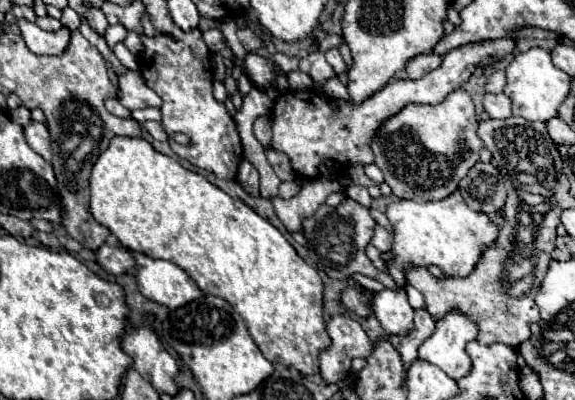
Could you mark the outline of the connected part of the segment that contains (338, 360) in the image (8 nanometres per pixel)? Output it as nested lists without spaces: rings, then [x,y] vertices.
[[[333,317],[327,323],[327,333],[331,337],[331,347],[327,347],[321,359],[321,377],[325,383],[341,381],[351,371],[351,361],[357,355],[371,355],[373,347],[359,321],[353,317]]]

